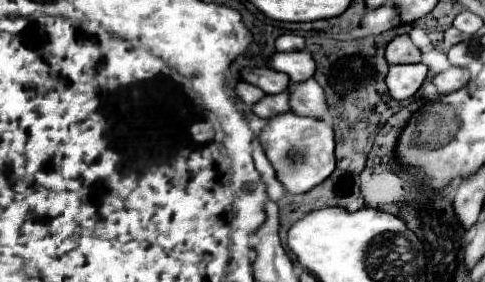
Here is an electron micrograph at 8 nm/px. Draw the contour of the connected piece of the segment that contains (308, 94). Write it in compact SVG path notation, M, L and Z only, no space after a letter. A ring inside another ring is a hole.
M311 77L301 83L291 83L289 89L289 105L299 115L317 115L323 119L327 115L327 103L323 103L323 89Z

